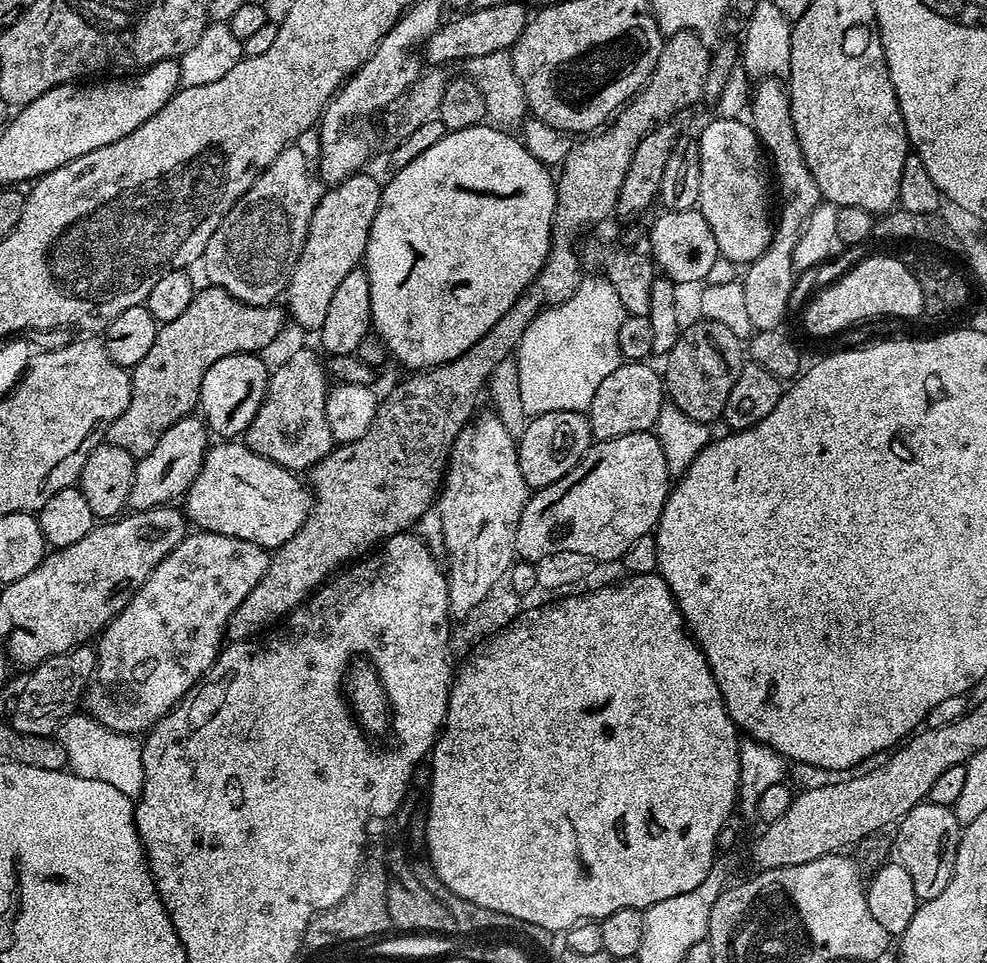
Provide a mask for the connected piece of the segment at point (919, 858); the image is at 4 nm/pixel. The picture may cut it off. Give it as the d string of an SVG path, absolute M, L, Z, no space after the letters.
M931 802L919 804L914 806L914 810L907 812L898 821L894 831L896 831L895 859L902 866L906 866L906 871L910 874L912 881L914 881L914 894L917 901L923 902L930 898L938 898L938 894L942 894L942 890L946 890L946 886L950 886L950 878L954 874L954 862L956 861L958 846L960 845L962 825L953 809L946 806L938 806Z

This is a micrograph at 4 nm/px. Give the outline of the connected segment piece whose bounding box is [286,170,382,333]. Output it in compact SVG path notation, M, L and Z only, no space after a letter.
M361 170L327 191L316 201L302 254L290 274L286 289L287 315L291 319L293 316L306 331L312 333L320 329L322 322L326 322L330 301L334 299L334 290L338 290L342 278L346 278L346 274L363 261L370 226L374 222L374 214L378 214L382 184L368 170Z

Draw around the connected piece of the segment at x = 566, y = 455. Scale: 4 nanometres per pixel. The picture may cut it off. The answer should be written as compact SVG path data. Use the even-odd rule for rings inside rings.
M547 412L531 417L524 433L518 436L516 461L529 489L545 488L562 478L588 452L594 443L592 427L582 412Z

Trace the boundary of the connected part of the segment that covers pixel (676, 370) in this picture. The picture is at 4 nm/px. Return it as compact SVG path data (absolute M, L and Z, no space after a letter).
M701 319L681 331L678 342L674 342L674 350L670 350L663 361L662 379L667 399L686 418L694 418L694 422L711 425L712 420L719 421L724 415L726 398L730 398L730 390L734 390L734 382L738 382L738 374L744 369L746 363L746 344L731 332L727 326L719 322L710 322Z

